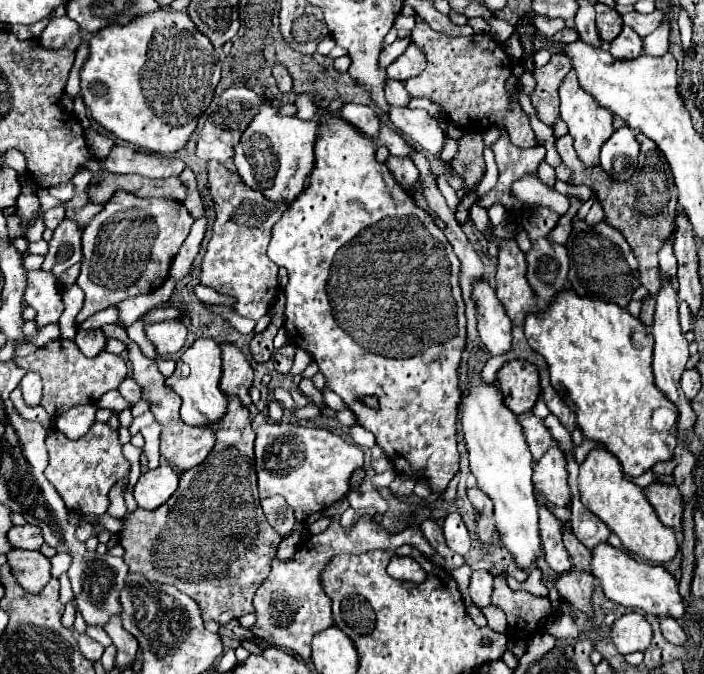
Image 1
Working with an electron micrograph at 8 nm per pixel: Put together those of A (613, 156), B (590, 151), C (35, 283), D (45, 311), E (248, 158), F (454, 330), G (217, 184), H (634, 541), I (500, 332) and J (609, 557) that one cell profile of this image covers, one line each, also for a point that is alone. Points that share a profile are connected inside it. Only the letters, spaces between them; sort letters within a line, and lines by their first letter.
A
B
C D
E
F
G
H
I
J

